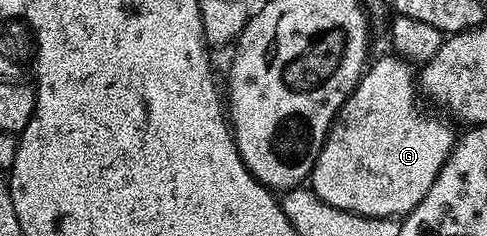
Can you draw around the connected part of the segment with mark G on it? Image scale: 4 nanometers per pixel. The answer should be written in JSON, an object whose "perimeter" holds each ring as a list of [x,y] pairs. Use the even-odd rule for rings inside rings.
{"perimeter":[[[397,56],[389,57],[378,58],[375,62],[373,59],[367,65],[358,85],[339,108],[338,117],[326,135],[326,143],[314,161],[308,186],[324,204],[337,210],[365,218],[398,220],[424,200],[428,188],[432,188],[440,168],[456,145],[456,133],[445,117],[437,118],[418,107],[420,94],[416,89],[415,71],[410,71],[413,70],[411,63]]]}

